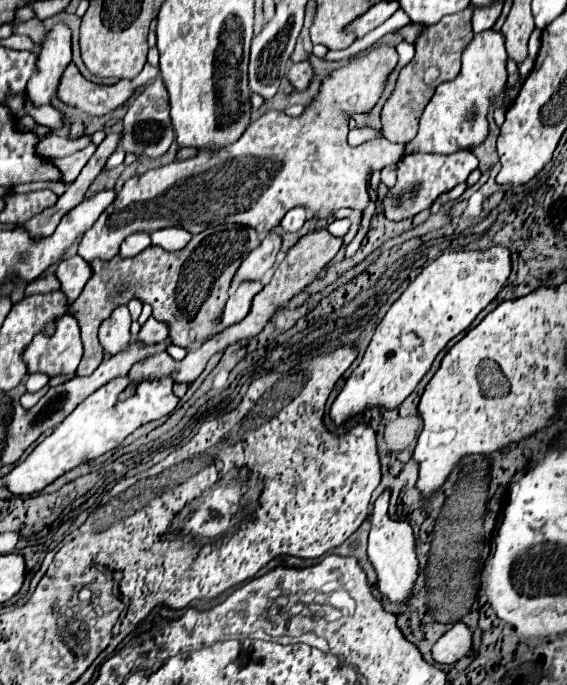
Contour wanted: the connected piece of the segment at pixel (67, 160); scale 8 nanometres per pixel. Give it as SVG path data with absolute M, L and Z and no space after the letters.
M88 144L86 148L70 154L70 156L64 156L64 158L52 158L50 164L58 164L58 170L62 170L62 180L64 184L72 184L74 178L78 178L80 170L84 168L84 164L90 160L90 156L96 152L96 144Z

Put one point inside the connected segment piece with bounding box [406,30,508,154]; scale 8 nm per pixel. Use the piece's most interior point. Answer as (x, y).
(455, 118)

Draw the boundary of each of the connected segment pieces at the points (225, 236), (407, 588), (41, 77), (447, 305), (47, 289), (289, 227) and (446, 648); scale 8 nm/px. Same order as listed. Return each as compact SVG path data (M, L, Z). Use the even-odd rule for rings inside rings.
M222 224L210 226L204 232L192 236L182 252L166 252L158 246L150 246L134 258L122 258L118 254L112 260L102 262L102 268L94 266L90 280L72 306L72 314L80 324L84 342L84 356L76 376L90 376L104 360L104 350L96 340L98 326L112 314L116 306L128 304L132 298L152 306L152 316L170 328L168 338L172 344L186 348L192 342L210 338L216 332L218 316L222 314L228 300L228 288L234 272L248 252L252 252L258 244L260 238L254 228Z
M384 492L374 502L372 510L372 530L368 538L368 558L376 570L378 576L378 590L390 600L390 602L406 602L406 598L412 592L412 586L418 576L418 558L416 558L416 546L414 546L414 534L408 522L392 520L388 516L388 498L390 494Z
M56 24L40 42L36 74L28 80L28 96L34 100L36 106L48 104L58 88L60 76L64 68L72 60L70 50L70 28L66 24Z
M492 246L486 250L448 252L430 262L390 306L368 344L362 362L346 380L330 408L330 418L344 424L364 408L398 408L430 370L438 352L496 298L512 270L510 250ZM418 338L424 342L418 346Z
M54 274L47 275L28 283L24 291L24 297L35 294L47 294L59 290L59 288L60 282L56 276Z
M292 208L292 210L286 212L286 216L282 220L282 228L286 232L296 232L296 230L300 230L304 226L306 220L308 220L306 208Z
M454 624L438 642L432 646L432 658L438 664L454 664L462 656L466 656L472 648L472 632L466 624Z

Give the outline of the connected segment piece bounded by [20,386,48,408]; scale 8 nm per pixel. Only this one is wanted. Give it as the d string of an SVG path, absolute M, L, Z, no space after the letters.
M44 386L44 388L38 390L38 392L26 392L26 394L20 398L20 404L22 404L24 408L32 408L46 392L48 392L48 386Z

